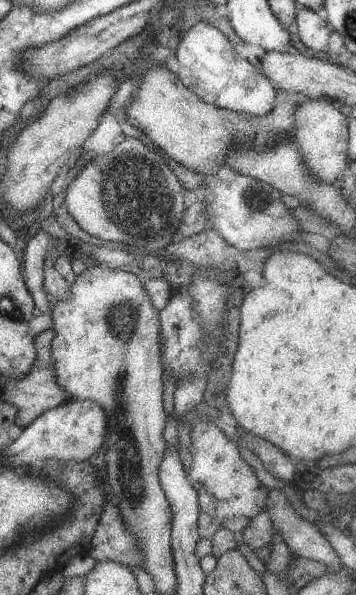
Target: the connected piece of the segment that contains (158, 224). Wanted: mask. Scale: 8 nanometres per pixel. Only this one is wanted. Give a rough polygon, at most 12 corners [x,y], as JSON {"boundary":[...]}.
{"boundary":[[125,137],[64,192],[77,226],[157,254],[184,192],[159,154]]}

